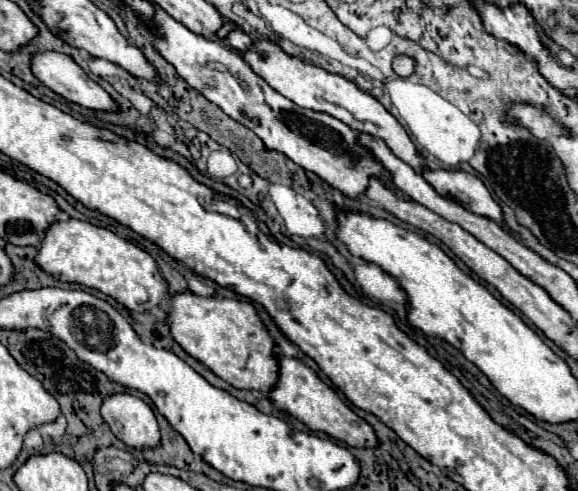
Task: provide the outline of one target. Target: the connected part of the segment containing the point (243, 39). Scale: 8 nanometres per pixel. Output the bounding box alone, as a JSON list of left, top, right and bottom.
[230,31,250,51]

